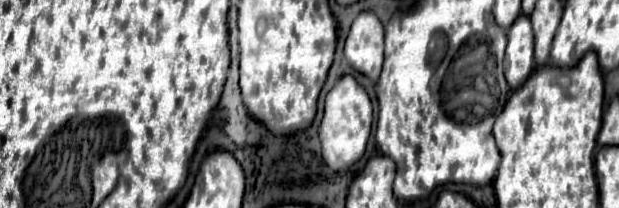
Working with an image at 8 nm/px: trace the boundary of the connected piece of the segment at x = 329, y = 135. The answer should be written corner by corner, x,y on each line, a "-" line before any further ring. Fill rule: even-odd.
344,76
326,96
326,112
320,124
322,158
332,170
348,170
364,156
366,142
372,128
372,104
366,90
352,78

